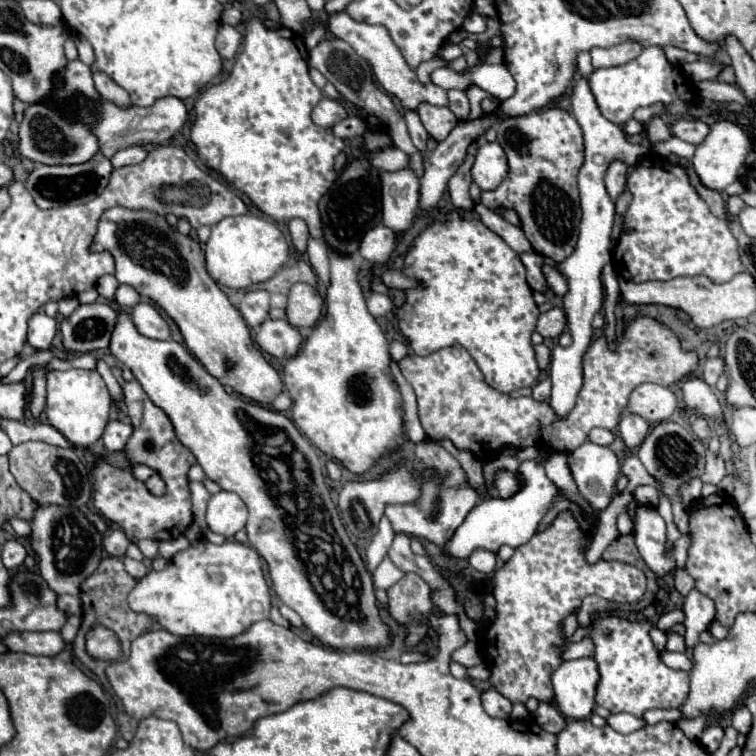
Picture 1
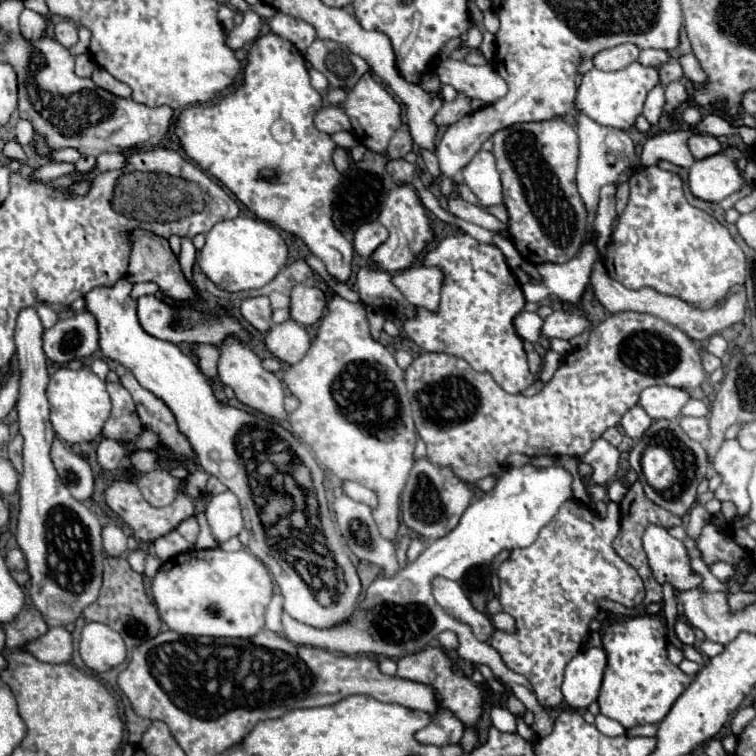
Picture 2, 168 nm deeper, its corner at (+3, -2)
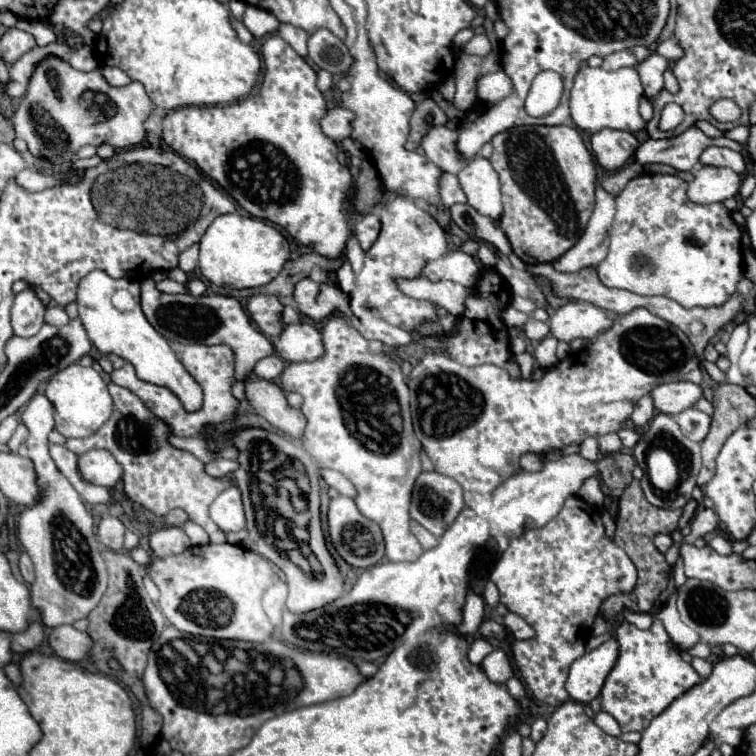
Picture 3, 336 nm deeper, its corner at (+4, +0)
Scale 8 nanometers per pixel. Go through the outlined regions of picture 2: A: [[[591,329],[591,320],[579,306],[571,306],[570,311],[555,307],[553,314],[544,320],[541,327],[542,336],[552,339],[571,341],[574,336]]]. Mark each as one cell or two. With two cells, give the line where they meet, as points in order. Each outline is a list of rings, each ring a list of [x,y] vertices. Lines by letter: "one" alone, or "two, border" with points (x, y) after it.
A: one

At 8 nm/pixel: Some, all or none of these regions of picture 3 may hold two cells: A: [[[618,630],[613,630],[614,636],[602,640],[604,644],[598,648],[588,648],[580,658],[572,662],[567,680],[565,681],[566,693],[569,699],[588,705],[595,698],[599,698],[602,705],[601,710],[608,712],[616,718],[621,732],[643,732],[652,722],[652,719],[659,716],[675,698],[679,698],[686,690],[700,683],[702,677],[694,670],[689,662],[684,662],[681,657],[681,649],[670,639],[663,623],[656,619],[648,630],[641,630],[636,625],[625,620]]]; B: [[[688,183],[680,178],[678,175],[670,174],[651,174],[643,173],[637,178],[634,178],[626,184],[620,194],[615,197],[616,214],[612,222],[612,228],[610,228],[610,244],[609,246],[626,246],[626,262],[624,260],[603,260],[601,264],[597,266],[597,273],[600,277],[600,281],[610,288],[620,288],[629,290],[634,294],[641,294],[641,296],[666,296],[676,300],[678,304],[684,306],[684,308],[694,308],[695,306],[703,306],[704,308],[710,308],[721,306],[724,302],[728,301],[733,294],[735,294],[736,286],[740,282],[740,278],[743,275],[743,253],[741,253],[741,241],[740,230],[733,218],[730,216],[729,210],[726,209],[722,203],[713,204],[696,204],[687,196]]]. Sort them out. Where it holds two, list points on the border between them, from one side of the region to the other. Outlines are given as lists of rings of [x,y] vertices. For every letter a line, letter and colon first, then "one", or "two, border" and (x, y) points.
A: two, border (614, 636), (618, 647), (617, 658), (601, 685), (598, 697)
B: one

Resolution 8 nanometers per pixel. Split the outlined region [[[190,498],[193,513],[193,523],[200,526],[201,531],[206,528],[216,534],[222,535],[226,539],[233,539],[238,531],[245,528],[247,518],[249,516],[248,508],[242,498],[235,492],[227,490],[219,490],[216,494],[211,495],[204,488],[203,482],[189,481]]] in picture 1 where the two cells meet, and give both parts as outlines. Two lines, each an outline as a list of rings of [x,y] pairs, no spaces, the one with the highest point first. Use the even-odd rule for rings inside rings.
[[[189,481],[190,498],[193,513],[193,523],[200,526],[201,531],[205,531],[207,524],[205,522],[207,504],[211,494],[204,488],[203,482]]]
[[[219,490],[208,501],[205,522],[212,532],[233,539],[245,528],[248,516],[248,508],[238,494]]]

